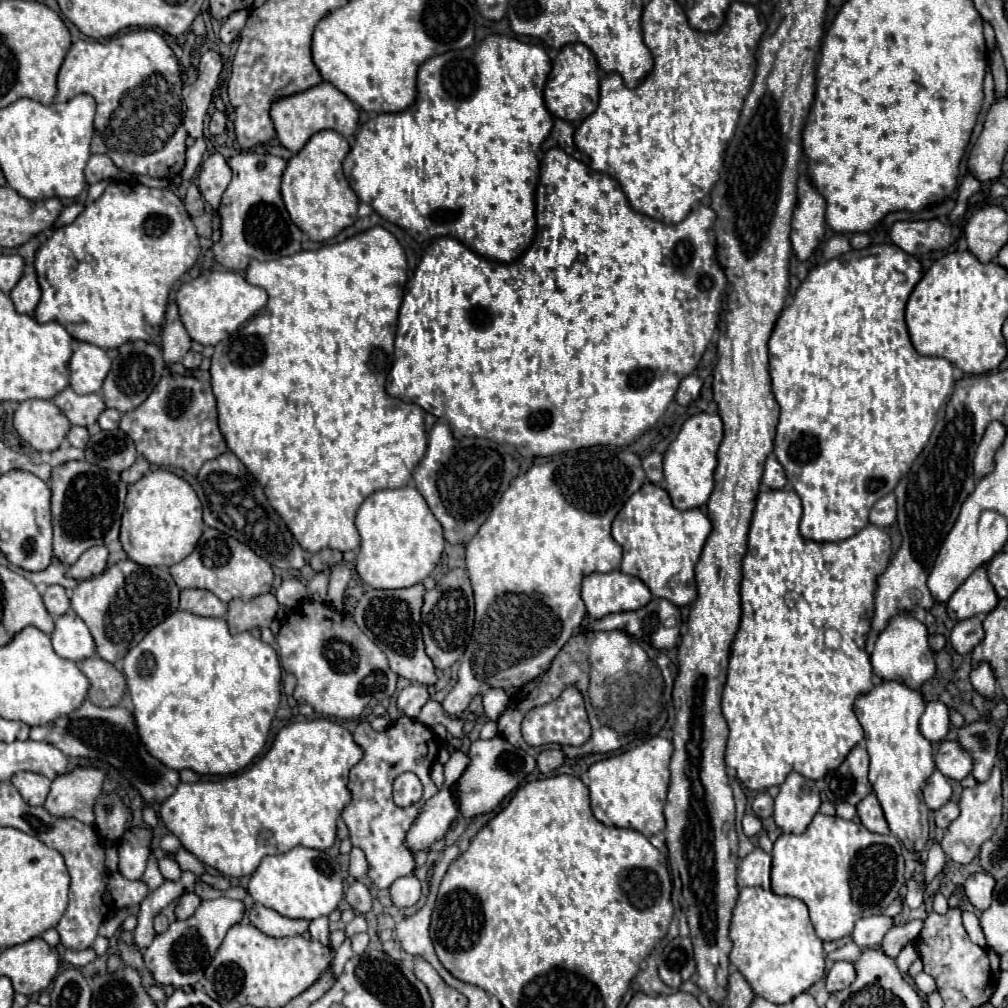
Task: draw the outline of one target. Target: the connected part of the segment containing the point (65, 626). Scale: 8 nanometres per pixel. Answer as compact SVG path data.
M72 610L54 620L54 632L50 634L50 638L56 654L74 662L90 658L96 650L88 626Z

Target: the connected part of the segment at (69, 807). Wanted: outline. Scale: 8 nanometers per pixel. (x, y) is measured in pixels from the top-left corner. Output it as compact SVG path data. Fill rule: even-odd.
M74 766L52 782L44 808L54 816L70 816L94 824L94 802L102 792L104 770L96 766Z

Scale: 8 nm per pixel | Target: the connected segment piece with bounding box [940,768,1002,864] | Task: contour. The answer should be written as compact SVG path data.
M998 768L992 770L986 782L980 782L974 788L964 788L960 802L958 802L960 816L948 826L940 842L948 858L952 858L958 864L968 864L978 856L982 842L992 838L994 834L994 796L996 796L996 826L998 826L1002 818L1002 776L998 776Z

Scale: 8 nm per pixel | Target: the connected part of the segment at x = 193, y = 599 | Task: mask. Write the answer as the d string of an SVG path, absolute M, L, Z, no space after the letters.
M182 590L180 592L180 610L186 610L198 616L222 618L228 612L228 606L208 590Z

